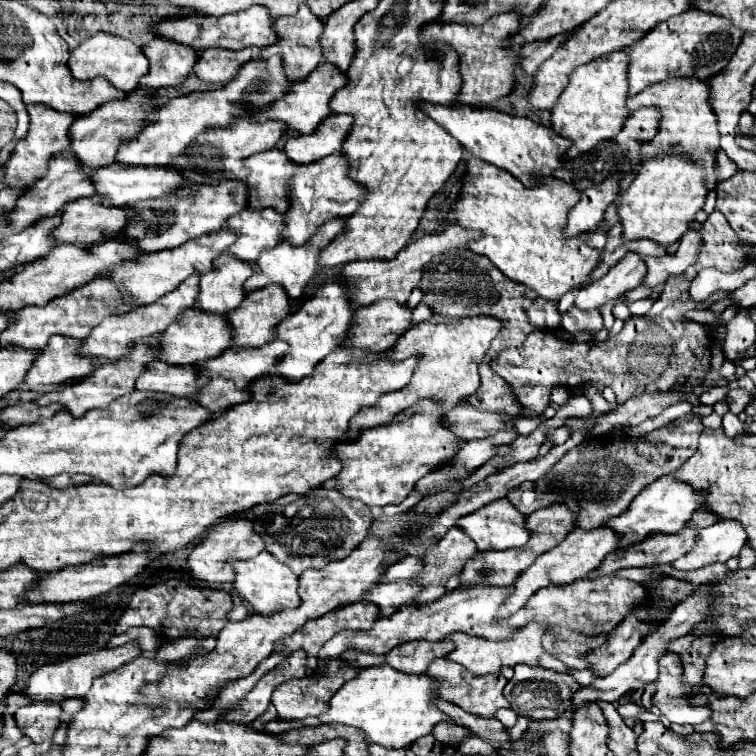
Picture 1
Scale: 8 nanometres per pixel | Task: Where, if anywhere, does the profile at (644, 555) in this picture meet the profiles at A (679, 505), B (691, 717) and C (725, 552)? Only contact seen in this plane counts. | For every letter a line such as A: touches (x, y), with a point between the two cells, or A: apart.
A: touches (651, 535)
B: apart
C: touches (692, 546)

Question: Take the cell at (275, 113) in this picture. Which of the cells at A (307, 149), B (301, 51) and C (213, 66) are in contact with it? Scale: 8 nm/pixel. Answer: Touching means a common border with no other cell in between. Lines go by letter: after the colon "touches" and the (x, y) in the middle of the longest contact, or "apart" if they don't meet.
A: touches (314, 130)
B: touches (309, 73)
C: apart

